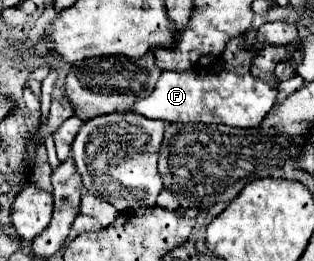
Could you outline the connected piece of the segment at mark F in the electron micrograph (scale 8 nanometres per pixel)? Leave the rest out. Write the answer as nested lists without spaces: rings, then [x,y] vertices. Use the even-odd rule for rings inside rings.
[[[242,37],[232,39],[214,69],[194,67],[190,71],[162,71],[152,95],[138,99],[128,111],[168,123],[220,123],[240,129],[260,127],[262,119],[274,107],[276,87],[250,75],[254,55],[256,49],[250,51],[242,43]]]

